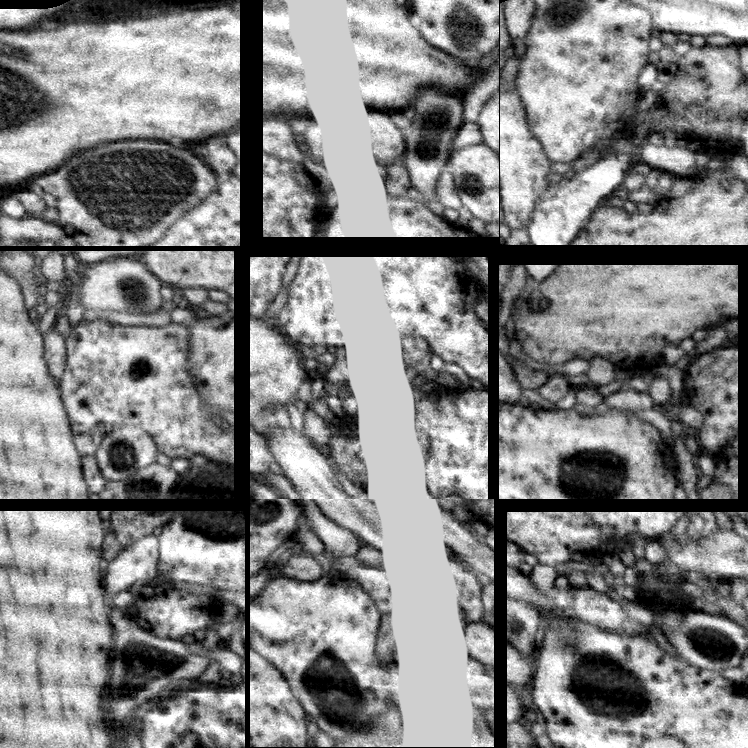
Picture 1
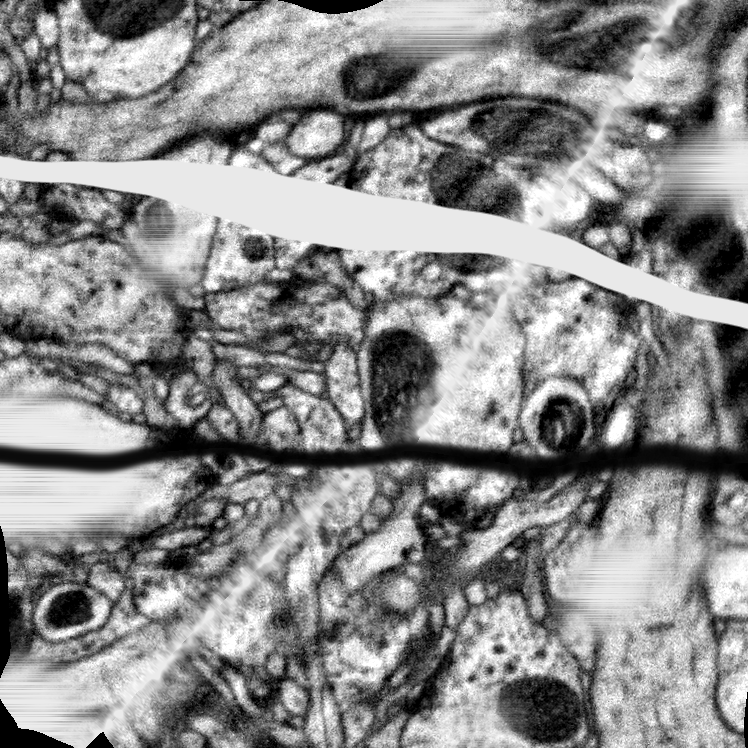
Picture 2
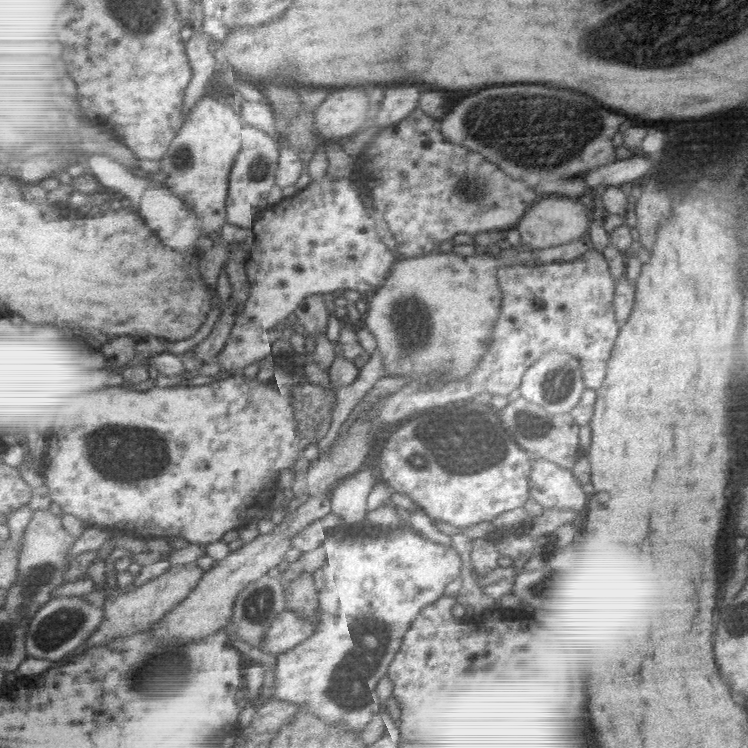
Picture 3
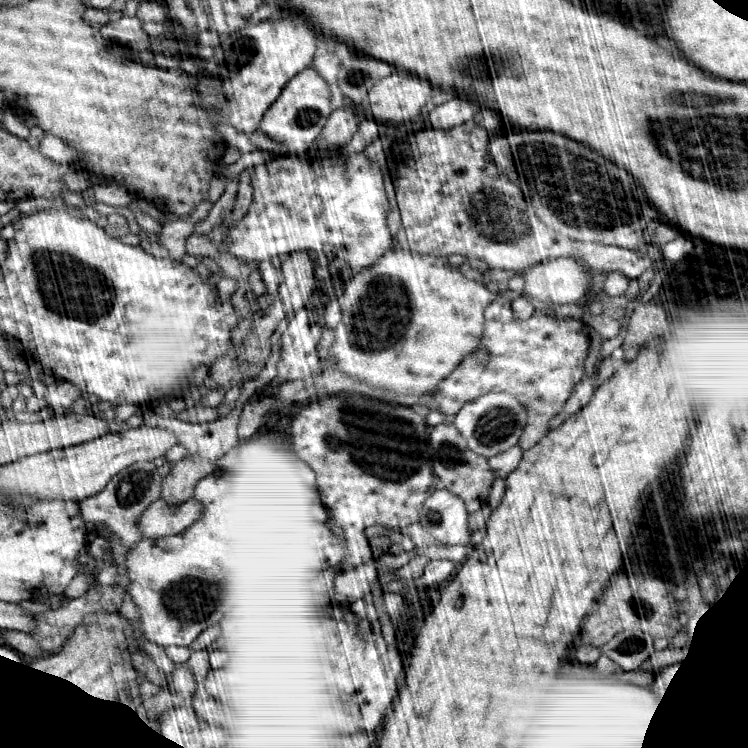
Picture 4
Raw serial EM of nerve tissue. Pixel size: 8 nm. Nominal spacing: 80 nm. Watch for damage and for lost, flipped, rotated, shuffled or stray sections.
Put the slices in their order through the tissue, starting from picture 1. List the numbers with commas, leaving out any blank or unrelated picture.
1, 3, 4, 2

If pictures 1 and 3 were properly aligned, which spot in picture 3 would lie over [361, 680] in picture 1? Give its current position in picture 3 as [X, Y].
[337, 656]

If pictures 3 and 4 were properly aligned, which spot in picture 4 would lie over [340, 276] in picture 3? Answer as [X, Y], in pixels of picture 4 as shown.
[339, 242]

